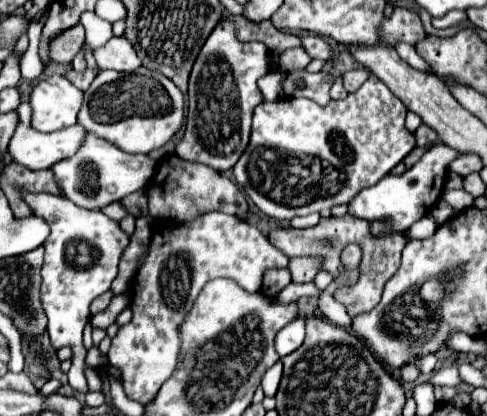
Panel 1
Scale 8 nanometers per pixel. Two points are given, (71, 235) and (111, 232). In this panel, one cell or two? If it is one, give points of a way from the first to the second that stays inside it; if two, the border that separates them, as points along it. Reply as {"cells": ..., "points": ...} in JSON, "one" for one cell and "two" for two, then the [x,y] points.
{"cells":"one","points":[[103,229]]}

